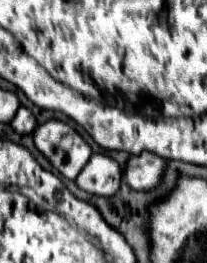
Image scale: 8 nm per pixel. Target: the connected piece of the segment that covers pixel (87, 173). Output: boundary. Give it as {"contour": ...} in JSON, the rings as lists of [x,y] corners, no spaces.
{"contour":[[[94,153],[76,177],[76,185],[94,195],[114,197],[122,185],[122,167],[106,153]]]}

